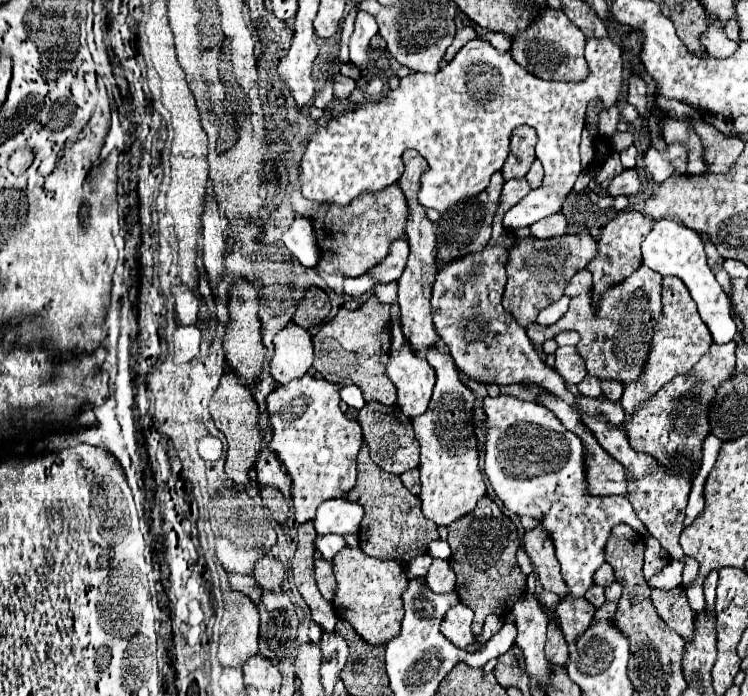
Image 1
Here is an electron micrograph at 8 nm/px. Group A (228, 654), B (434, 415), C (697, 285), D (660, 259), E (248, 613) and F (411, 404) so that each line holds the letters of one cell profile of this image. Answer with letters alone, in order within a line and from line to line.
A E
B
C D
F

